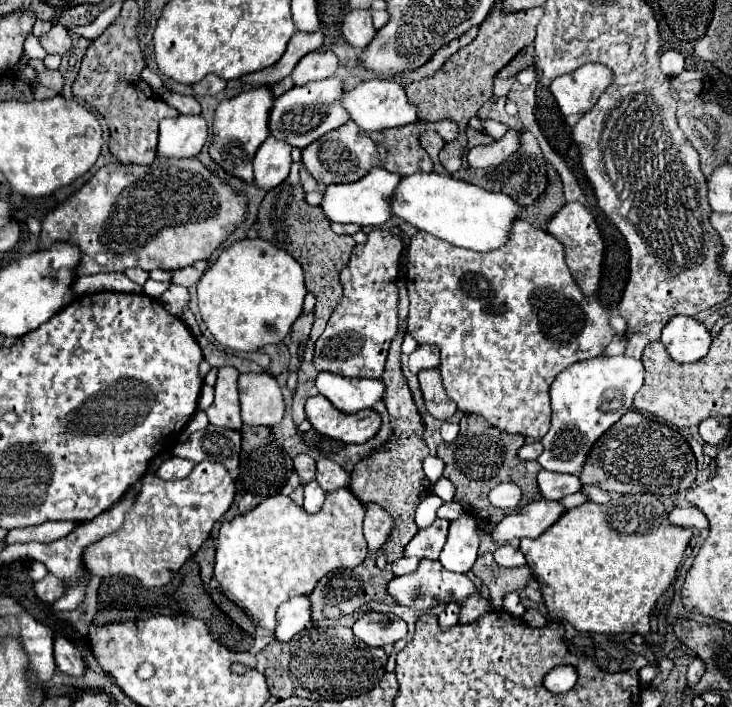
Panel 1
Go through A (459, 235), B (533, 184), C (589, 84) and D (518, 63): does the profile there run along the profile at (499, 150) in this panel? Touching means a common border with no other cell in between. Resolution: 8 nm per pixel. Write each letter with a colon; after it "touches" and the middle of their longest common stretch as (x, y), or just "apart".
A: apart
B: touches (496, 164)
C: apart
D: apart

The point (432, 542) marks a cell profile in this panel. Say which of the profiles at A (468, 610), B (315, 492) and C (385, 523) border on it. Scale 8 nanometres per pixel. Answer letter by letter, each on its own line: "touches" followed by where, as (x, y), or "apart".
A: touches (429, 559)
B: apart
C: apart

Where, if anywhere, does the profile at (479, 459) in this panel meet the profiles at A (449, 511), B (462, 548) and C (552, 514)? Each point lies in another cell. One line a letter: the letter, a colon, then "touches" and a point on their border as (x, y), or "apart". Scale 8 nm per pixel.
A: touches (459, 504)
B: touches (471, 515)
C: touches (503, 518)

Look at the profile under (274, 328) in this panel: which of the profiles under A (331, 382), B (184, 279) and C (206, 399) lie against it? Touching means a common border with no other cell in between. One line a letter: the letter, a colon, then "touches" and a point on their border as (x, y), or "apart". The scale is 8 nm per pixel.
A: apart
B: touches (200, 278)
C: apart

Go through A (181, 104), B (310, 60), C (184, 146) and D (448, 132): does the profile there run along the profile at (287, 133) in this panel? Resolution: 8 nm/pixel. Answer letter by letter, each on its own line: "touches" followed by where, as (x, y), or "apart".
A: apart
B: touches (313, 80)
C: apart
D: touches (325, 134)

